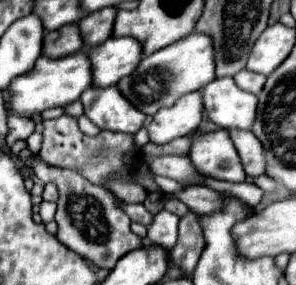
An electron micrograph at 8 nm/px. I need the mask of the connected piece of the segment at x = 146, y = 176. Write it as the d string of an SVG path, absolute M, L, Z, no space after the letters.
M64 114L56 120L44 120L42 124L44 124L44 132L42 132L44 142L42 142L40 158L44 164L60 166L60 168L78 168L92 184L98 184L98 186L104 186L110 178L120 178L120 180L134 182L134 184L142 186L146 192L160 192L160 186L154 182L152 170L150 170L146 158L166 156L166 154L188 156L194 140L202 134L202 132L194 132L194 134L176 138L168 144L162 144L162 146L154 144L154 142L148 142L146 146L136 146L134 134L102 130L98 136L86 136L80 132L78 120L68 114Z

